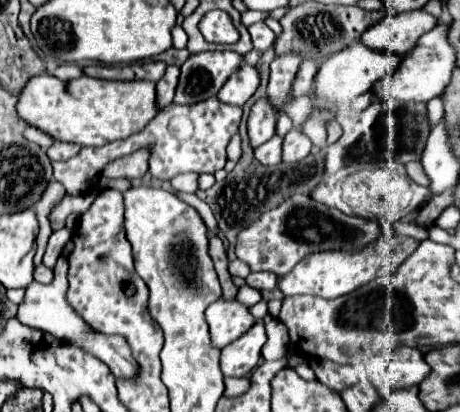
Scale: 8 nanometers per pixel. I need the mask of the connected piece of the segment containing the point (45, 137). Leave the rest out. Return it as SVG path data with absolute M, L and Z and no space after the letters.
M28 127L24 131L24 137L28 137L28 141L32 141L32 143L38 143L42 149L48 149L54 143L54 137L52 135L48 135L46 131L34 129L34 127Z

